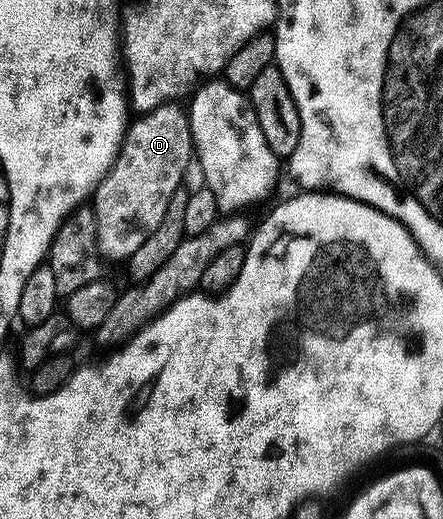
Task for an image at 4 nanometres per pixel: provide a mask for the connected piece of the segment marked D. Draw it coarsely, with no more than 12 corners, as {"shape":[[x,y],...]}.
{"shape":[[166,101],[128,124],[90,199],[94,243],[127,260],[193,158]]}

